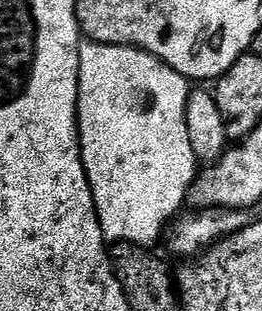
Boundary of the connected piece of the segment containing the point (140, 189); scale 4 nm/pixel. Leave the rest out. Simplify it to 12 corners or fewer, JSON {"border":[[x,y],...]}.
{"border":[[81,41],[80,151],[105,243],[155,247],[198,163],[189,79]]}

